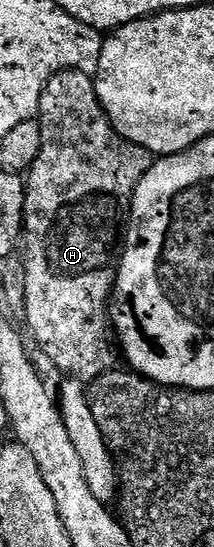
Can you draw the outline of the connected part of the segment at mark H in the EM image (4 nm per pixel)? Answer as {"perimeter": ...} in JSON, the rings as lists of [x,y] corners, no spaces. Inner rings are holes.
{"perimeter":[[[63,69],[45,87],[41,93],[41,103],[37,120],[41,127],[41,155],[31,164],[25,177],[27,198],[25,199],[25,211],[23,212],[23,227],[25,230],[25,245],[27,241],[27,262],[23,265],[23,309],[27,312],[27,325],[35,336],[37,344],[43,348],[43,353],[60,369],[76,381],[90,383],[99,378],[103,373],[108,373],[116,368],[115,353],[117,357],[117,345],[113,340],[113,326],[109,316],[109,302],[115,292],[115,278],[119,276],[119,262],[121,260],[121,246],[125,241],[125,230],[131,216],[131,204],[135,198],[137,187],[141,179],[153,164],[152,154],[142,149],[137,143],[126,141],[115,129],[115,125],[107,117],[103,104],[99,102],[99,96],[95,90],[95,77],[90,73],[82,73],[79,69]]]}

